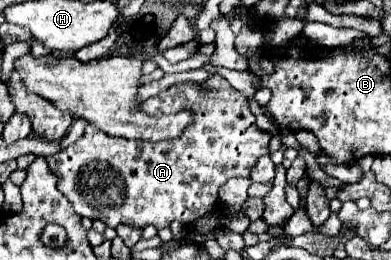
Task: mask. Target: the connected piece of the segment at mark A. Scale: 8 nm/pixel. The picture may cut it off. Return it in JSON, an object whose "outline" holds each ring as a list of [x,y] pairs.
{"outline":[[[212,73],[204,83],[186,81],[173,85],[141,103],[140,109],[149,115],[174,114],[190,109],[196,117],[194,125],[186,129],[186,135],[178,139],[166,139],[160,143],[110,137],[94,125],[88,125],[82,139],[78,139],[60,153],[46,157],[50,171],[58,177],[60,191],[68,197],[78,215],[102,219],[108,227],[154,225],[156,229],[162,229],[168,227],[172,221],[192,225],[202,215],[212,213],[212,209],[218,209],[218,189],[222,183],[226,183],[230,177],[250,177],[250,171],[256,165],[256,161],[262,155],[270,153],[268,143],[272,133],[262,131],[256,125],[256,117],[250,111],[248,99],[218,73]]]}

